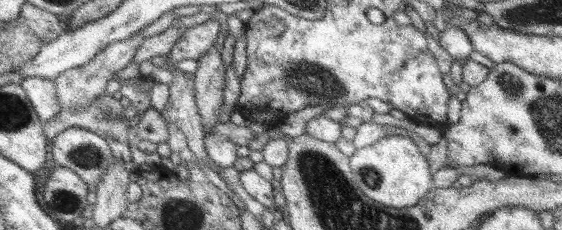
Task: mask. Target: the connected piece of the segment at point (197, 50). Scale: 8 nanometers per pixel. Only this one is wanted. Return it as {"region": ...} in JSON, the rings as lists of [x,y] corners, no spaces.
{"region":[[[217,19],[195,25],[187,30],[167,59],[172,63],[180,63],[186,59],[199,60],[214,49],[220,33],[222,33],[222,23]]]}

